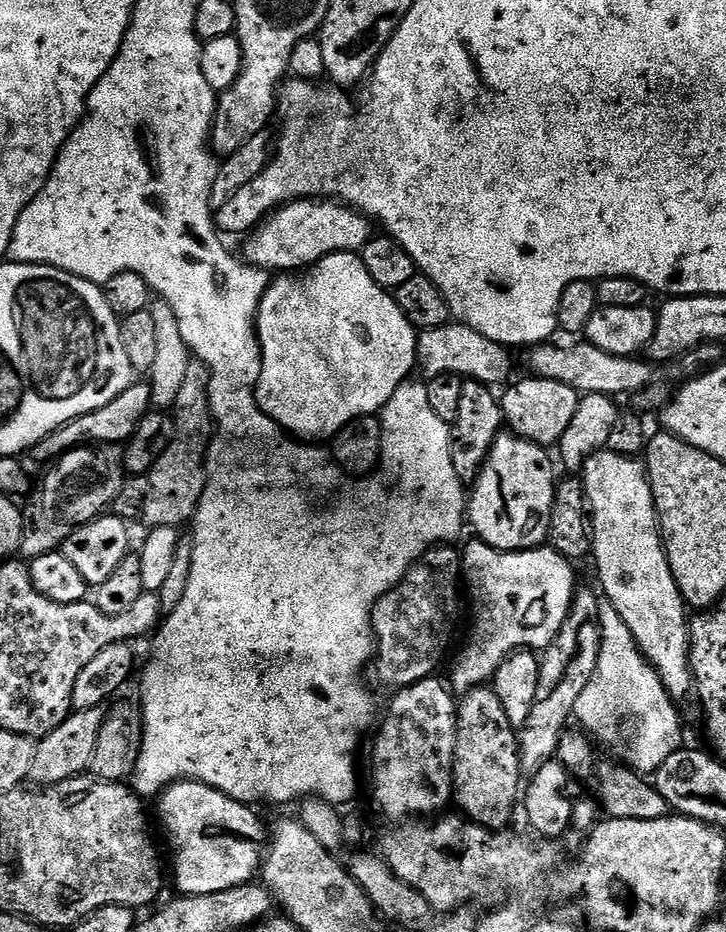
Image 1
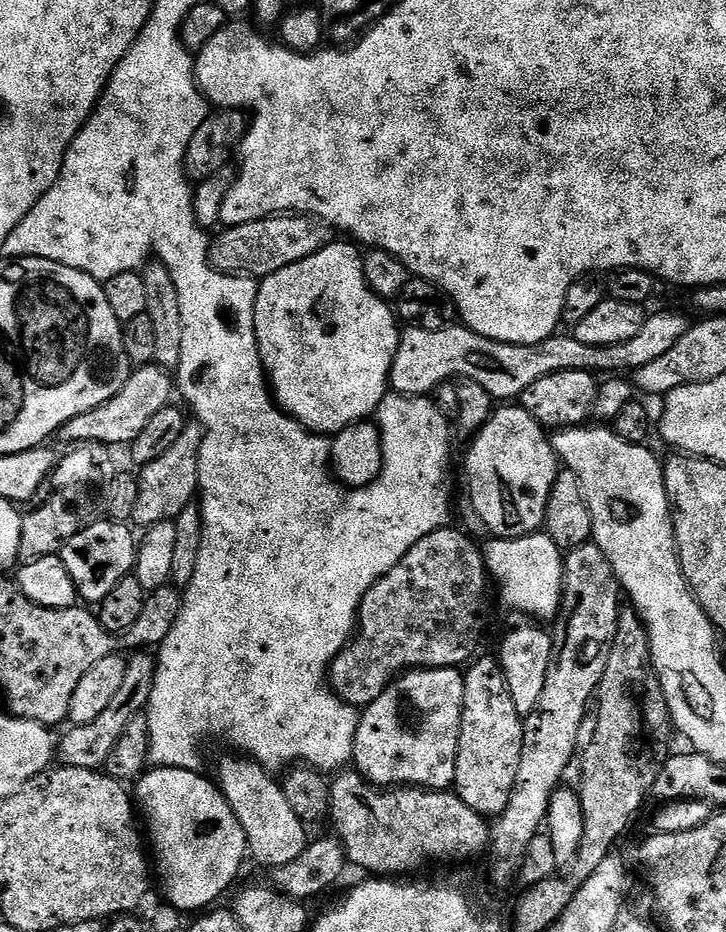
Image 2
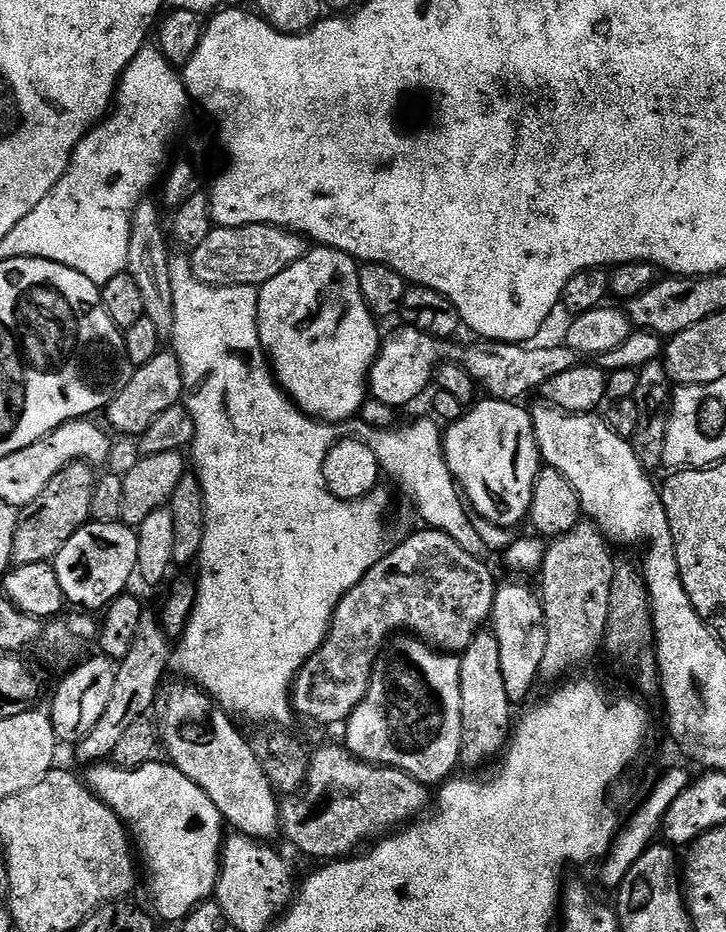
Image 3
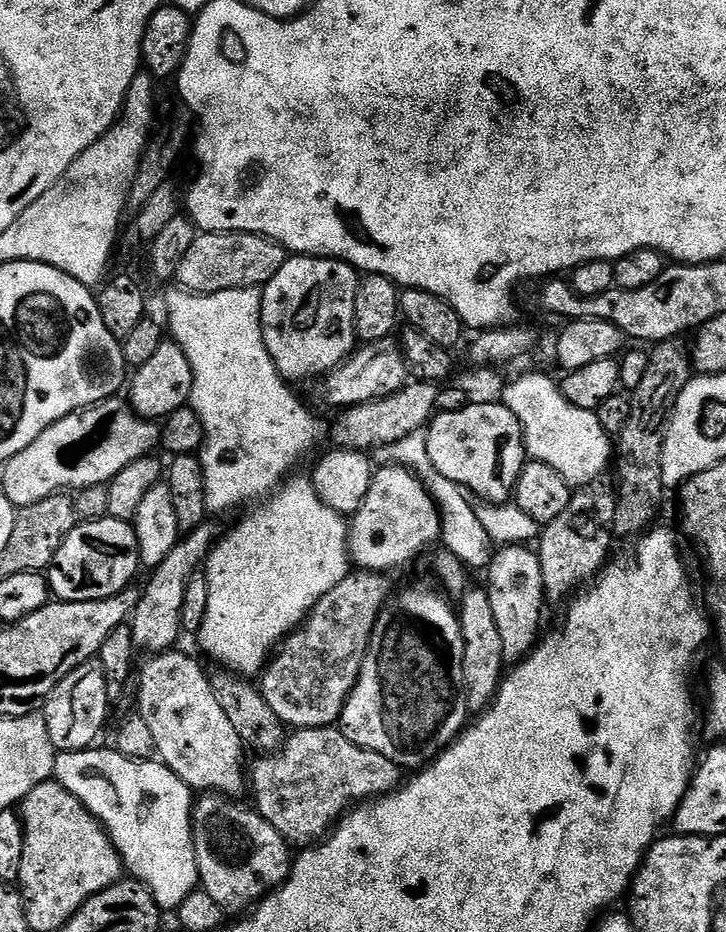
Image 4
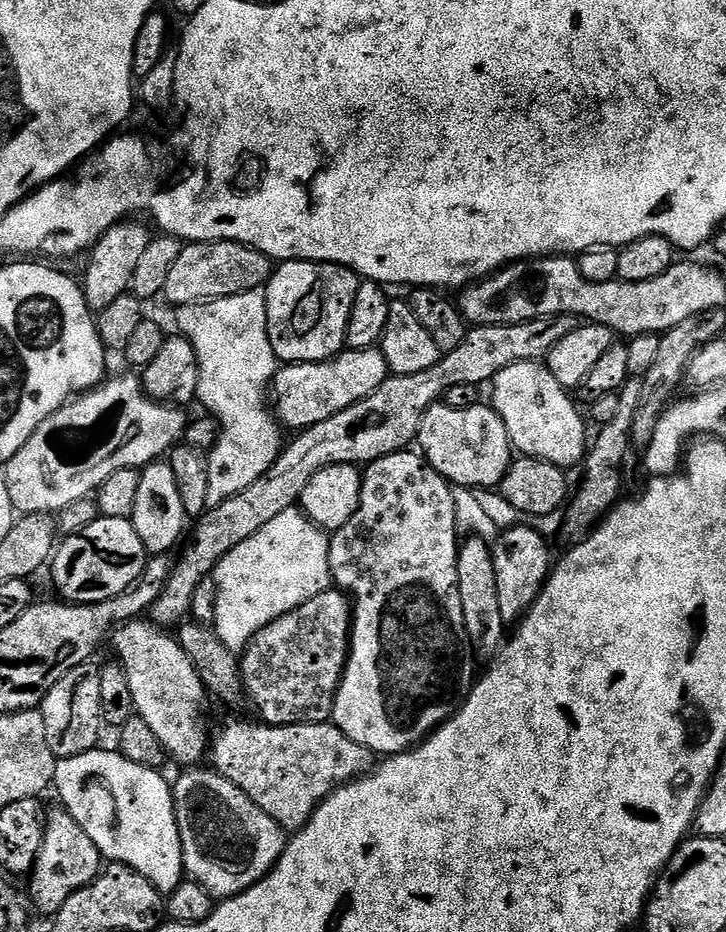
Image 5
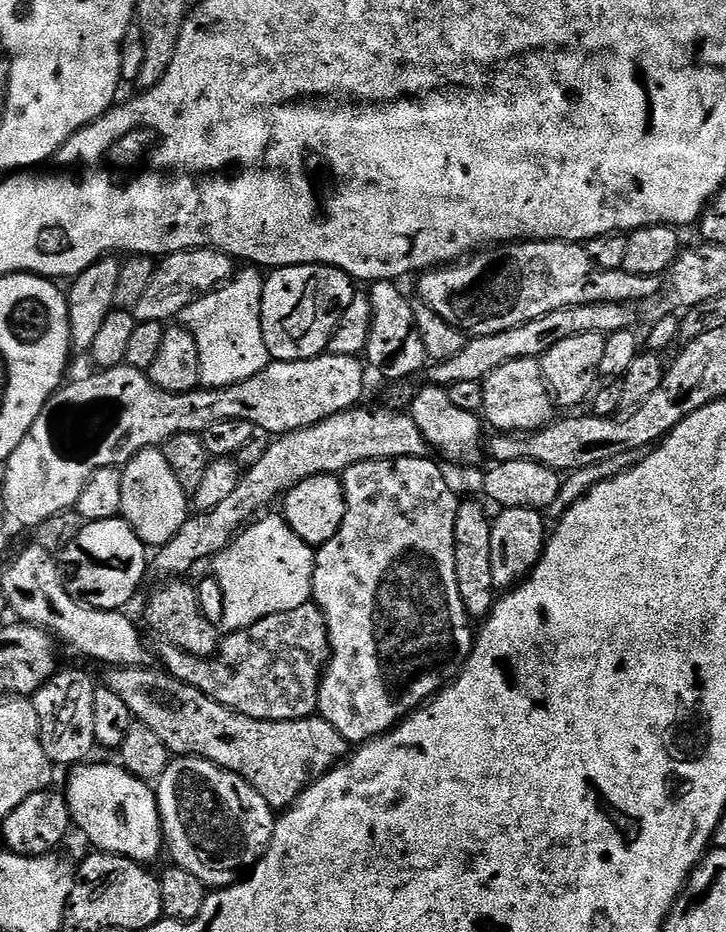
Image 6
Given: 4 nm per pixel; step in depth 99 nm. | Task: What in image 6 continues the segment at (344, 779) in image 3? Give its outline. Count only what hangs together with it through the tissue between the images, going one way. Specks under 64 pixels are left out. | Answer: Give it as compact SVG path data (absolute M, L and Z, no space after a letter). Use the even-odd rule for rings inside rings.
M151 667L143 668L112 668L109 671L106 687L114 690L118 698L130 706L133 717L139 723L150 726L158 738L168 748L169 752L177 757L201 756L204 760L214 762L219 768L230 770L238 774L274 810L287 810L291 808L305 790L316 780L322 779L331 768L335 768L349 755L350 745L330 722L320 719L319 715L307 716L301 720L259 720L250 718L246 714L238 714L218 702L214 702L202 690L194 690L194 686L186 686L181 680L176 680L163 670L151 672Z

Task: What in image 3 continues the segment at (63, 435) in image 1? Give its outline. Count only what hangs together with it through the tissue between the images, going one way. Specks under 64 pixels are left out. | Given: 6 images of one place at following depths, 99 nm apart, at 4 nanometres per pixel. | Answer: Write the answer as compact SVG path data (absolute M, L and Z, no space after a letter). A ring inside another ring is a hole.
M162 350L150 362L139 365L132 373L132 380L108 403L106 415L107 427L113 433L121 432L124 436L138 438L170 406L181 403L184 399L184 375L175 352Z

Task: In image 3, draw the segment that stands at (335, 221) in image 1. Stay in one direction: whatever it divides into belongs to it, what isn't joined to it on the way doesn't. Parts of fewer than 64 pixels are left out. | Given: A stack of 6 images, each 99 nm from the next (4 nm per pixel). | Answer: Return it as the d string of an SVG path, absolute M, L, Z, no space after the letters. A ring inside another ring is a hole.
M269 224L233 228L216 226L210 234L206 234L202 246L191 249L192 276L198 278L198 282L215 288L243 284L259 286L270 282L270 278L282 274L282 270L294 266L294 262L301 260L309 250L309 241L300 233L290 232L287 228Z

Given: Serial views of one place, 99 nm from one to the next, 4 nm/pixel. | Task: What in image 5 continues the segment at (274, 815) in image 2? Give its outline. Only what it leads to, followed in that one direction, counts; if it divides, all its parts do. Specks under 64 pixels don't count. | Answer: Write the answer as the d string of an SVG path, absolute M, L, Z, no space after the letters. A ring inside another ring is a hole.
M147 619L130 620L111 633L115 659L130 681L130 694L134 694L135 715L150 725L165 753L180 766L196 766L205 759L210 748L210 728L203 720L206 689L194 662L186 658L179 639Z

